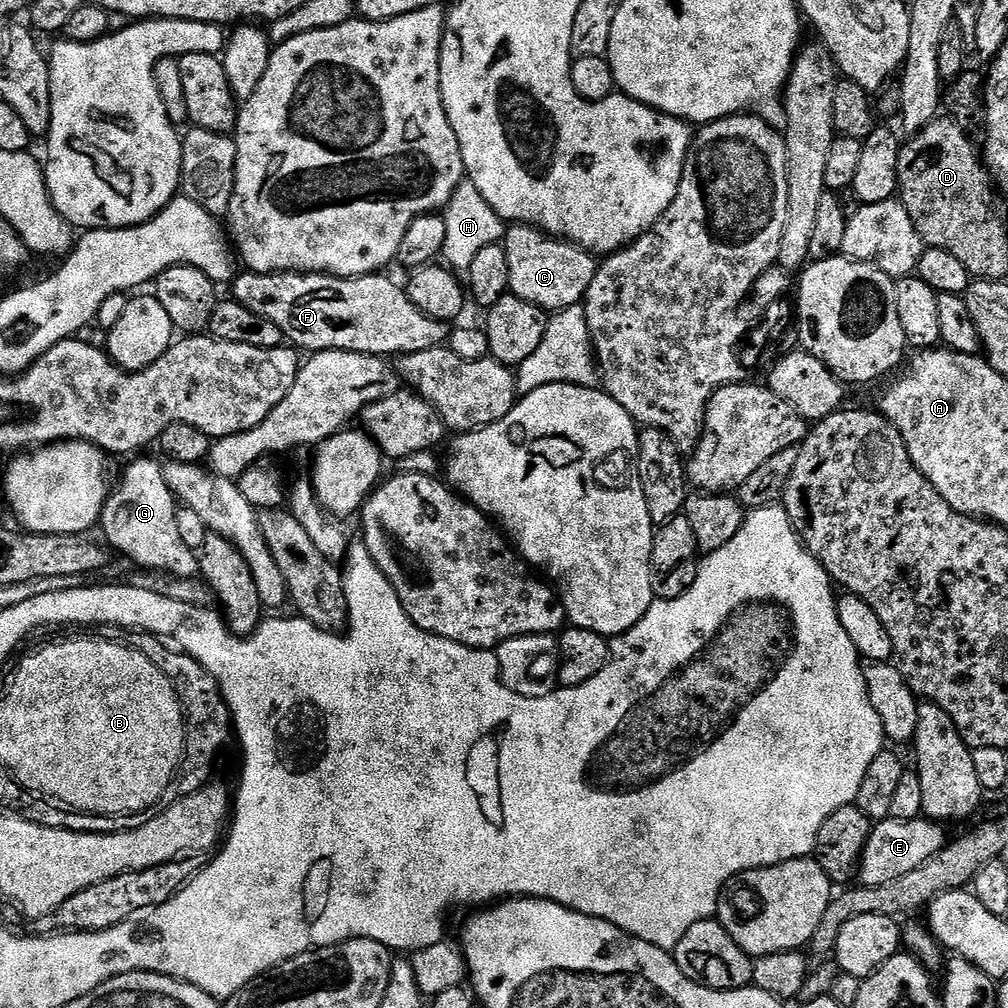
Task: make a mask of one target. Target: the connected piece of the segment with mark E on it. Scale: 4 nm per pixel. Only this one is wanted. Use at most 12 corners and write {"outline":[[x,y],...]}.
{"outline":[[935,820],[873,823],[859,883],[883,886],[942,851]]}

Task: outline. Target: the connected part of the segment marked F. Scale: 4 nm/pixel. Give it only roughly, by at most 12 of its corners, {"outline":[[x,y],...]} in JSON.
{"outline":[[241,271],[231,299],[305,353],[443,345],[384,274]]}

